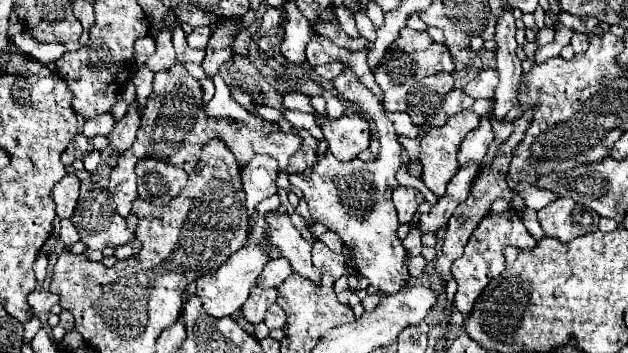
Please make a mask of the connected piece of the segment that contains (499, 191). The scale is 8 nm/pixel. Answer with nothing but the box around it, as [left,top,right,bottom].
[435,114,529,280]

